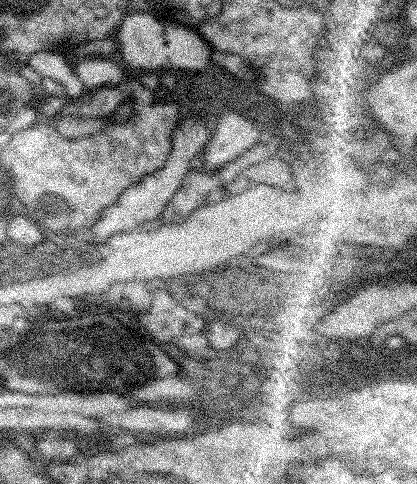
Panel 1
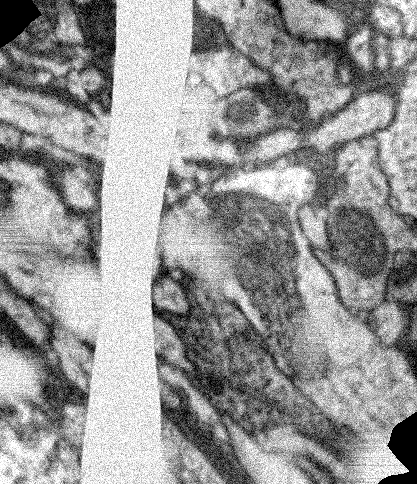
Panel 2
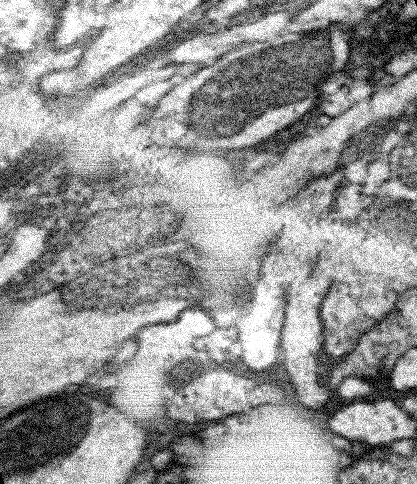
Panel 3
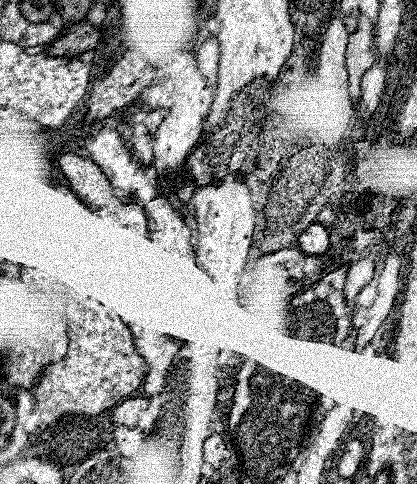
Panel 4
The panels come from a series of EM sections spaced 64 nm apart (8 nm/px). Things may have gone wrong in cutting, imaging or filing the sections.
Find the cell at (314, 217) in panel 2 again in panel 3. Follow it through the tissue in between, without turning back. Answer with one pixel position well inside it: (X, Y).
(221, 339)

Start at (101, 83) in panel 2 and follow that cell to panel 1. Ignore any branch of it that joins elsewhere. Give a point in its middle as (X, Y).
(22, 231)

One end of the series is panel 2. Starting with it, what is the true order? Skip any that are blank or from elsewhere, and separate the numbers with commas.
2, 3, 4, 1

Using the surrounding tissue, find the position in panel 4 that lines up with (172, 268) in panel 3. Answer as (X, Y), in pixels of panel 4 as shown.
(252, 170)

